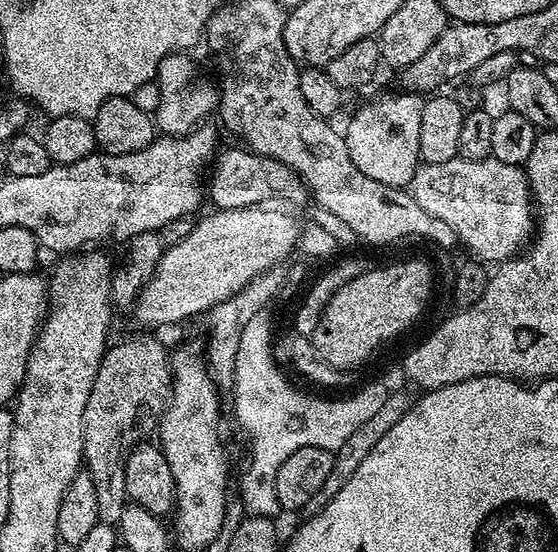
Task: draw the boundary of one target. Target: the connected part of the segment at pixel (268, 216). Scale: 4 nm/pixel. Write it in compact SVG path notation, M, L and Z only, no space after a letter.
M262 206L243 209L218 209L216 216L207 216L196 223L191 233L181 242L171 247L164 247L163 257L151 281L141 290L141 294L133 305L135 320L140 329L157 330L166 324L179 324L190 316L210 313L219 303L237 295L247 283L253 282L260 273L270 272L278 265L279 256L287 251L295 252L299 242L301 224L294 220L290 211L280 210L275 206Z

